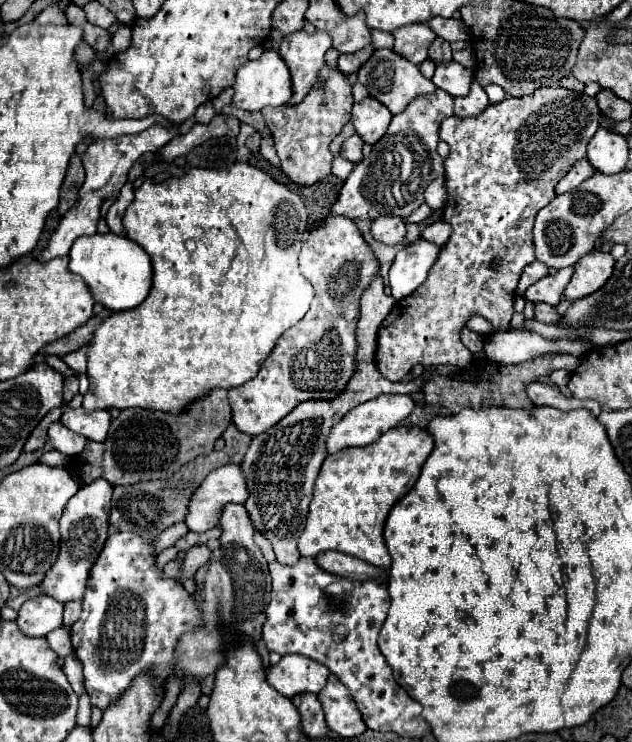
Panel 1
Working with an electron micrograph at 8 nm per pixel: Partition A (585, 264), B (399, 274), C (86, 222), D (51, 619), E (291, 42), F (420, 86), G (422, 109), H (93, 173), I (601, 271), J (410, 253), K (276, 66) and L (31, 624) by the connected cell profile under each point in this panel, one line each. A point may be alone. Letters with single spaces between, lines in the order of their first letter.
A I
B J
C H
D L
E
F
G
K

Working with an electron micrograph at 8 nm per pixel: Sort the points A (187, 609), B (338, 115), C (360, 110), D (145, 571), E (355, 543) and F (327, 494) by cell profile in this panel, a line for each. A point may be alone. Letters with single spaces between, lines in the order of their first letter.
A D
B
C
E F

